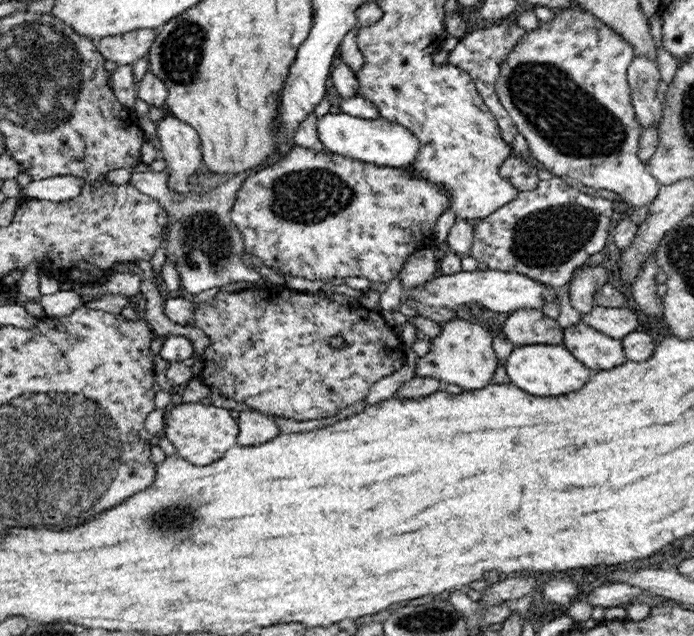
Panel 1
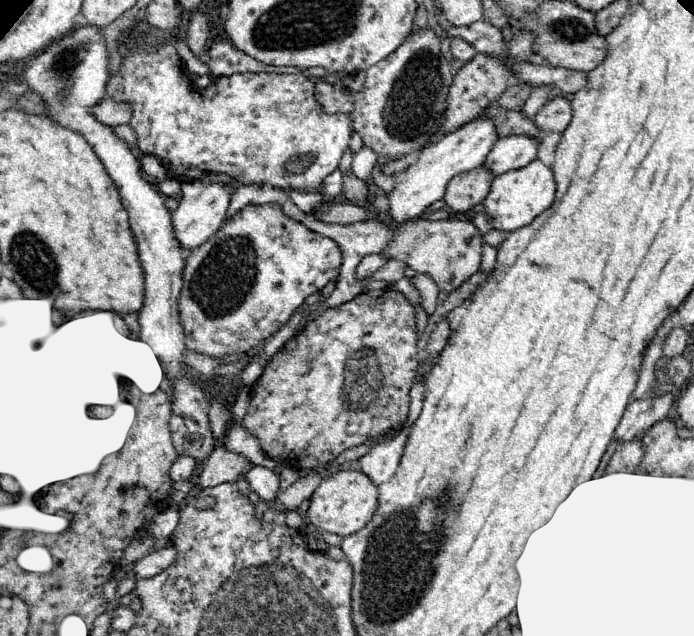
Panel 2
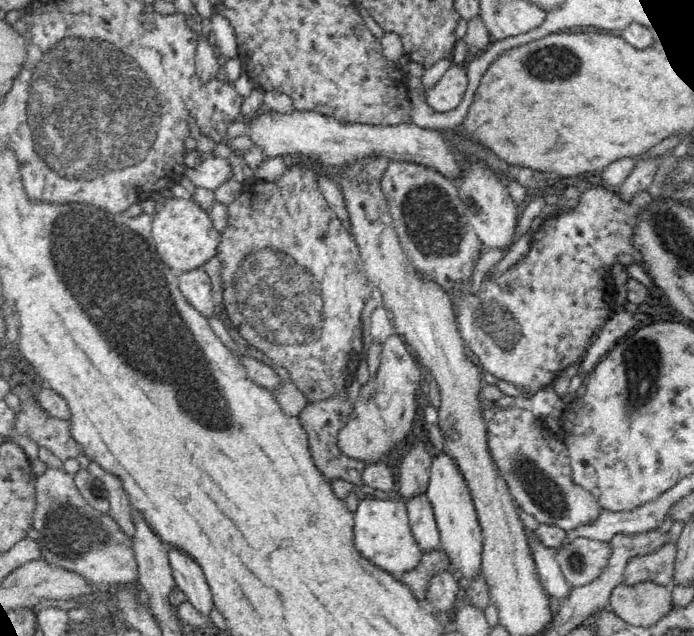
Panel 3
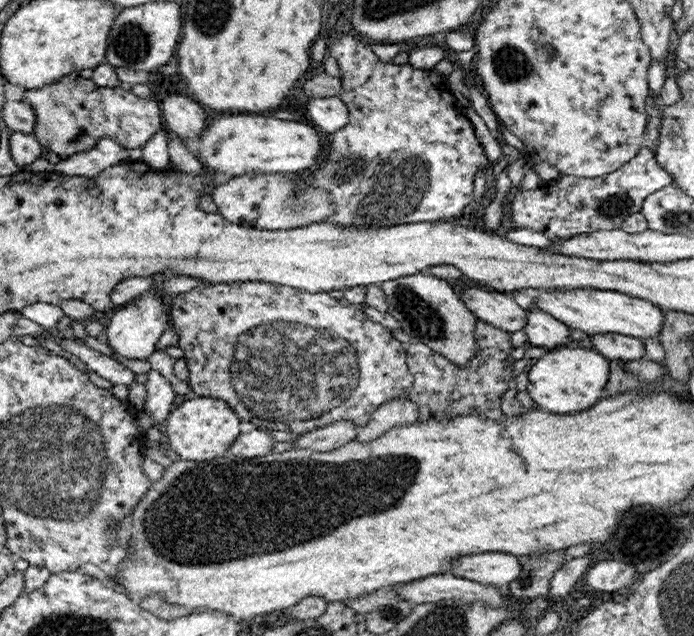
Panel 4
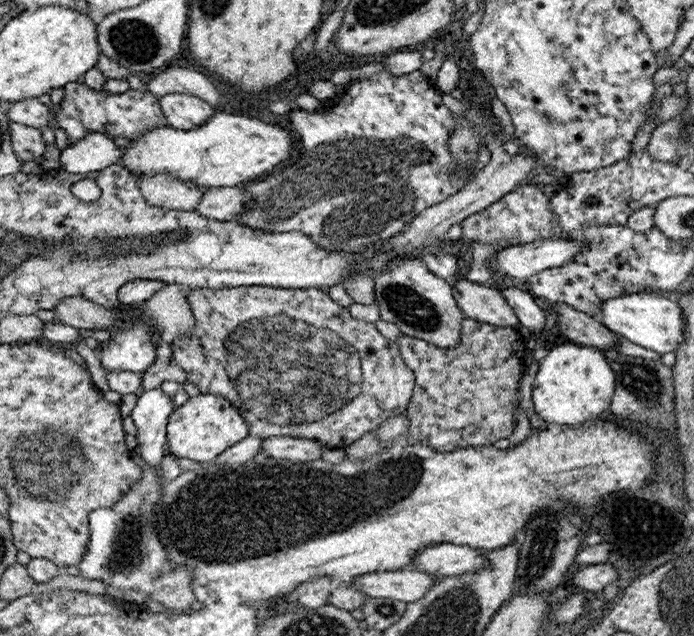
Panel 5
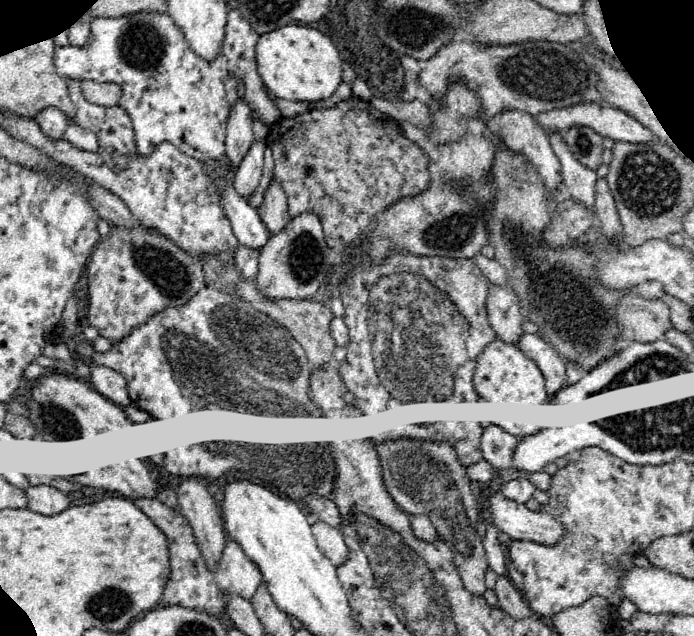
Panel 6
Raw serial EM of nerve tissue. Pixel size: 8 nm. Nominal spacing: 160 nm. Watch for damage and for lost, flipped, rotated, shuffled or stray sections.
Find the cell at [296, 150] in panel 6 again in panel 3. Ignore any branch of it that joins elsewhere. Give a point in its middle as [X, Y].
[322, 422]

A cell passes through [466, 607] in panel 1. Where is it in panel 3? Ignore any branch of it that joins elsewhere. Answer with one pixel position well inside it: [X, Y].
[120, 508]

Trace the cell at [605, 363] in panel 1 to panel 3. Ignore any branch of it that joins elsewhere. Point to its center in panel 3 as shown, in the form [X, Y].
[422, 522]

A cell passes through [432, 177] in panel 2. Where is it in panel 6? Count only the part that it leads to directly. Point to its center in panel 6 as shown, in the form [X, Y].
[194, 0]

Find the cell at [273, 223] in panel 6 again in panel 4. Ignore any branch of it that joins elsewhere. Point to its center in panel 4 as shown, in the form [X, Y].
[491, 306]

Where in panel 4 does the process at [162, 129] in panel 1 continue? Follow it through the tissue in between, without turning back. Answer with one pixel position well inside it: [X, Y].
[185, 118]

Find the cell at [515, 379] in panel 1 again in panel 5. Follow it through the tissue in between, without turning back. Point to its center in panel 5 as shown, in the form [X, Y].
[576, 383]

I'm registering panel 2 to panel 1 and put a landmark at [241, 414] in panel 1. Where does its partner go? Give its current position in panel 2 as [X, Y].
[354, 461]

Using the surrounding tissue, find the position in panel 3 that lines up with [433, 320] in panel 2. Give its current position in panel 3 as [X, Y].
[308, 395]

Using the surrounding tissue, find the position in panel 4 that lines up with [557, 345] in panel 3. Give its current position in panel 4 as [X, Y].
[461, 139]

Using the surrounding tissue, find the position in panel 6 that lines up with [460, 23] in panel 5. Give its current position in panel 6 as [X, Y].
[32, 344]

